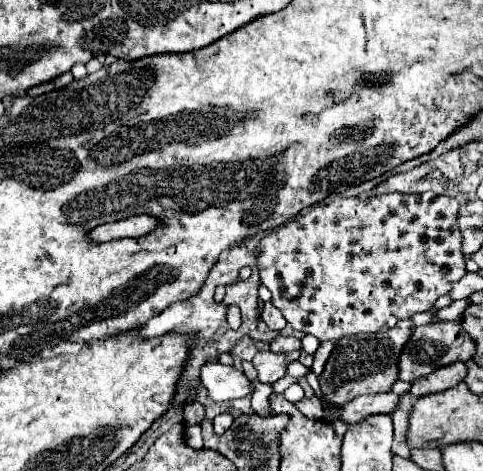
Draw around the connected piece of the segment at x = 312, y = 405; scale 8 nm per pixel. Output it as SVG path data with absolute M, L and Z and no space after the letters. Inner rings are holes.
M313 396L312 398L304 397L300 402L297 403L297 408L304 412L304 415L310 419L319 420L324 419L325 417L323 405L316 396Z

